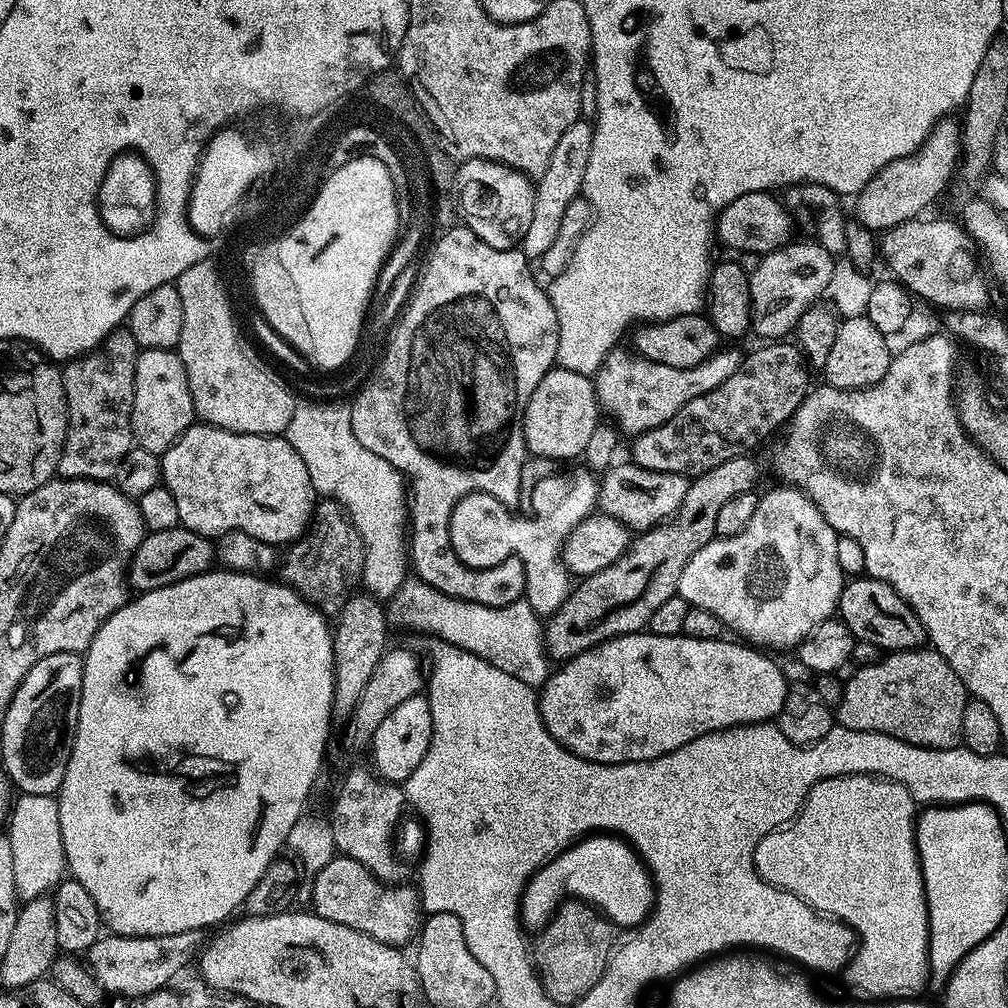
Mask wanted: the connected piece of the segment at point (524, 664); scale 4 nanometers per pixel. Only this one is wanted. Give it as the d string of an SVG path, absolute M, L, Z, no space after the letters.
M412 578L405 581L394 598L395 604L406 625L436 634L436 638L443 643L474 653L506 674L514 674L514 678L532 688L543 687L551 675L552 664L546 653L546 632L541 617L527 599L515 600L509 607L486 607L481 603L446 596L421 580Z

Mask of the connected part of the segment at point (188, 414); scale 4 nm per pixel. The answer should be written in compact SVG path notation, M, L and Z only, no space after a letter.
M145 348L137 355L134 370L134 406L132 407L132 438L135 447L163 454L197 419L196 407L190 394L186 366L182 366L179 351L170 348Z

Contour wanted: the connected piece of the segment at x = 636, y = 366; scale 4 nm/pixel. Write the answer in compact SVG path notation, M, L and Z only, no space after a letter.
M620 346L613 347L594 374L596 399L605 413L616 412L615 421L625 433L639 434L654 426L662 426L662 422L674 418L674 414L678 414L678 410L682 410L690 398L698 398L698 394L710 394L714 386L722 386L722 382L726 382L726 378L738 370L742 352L736 348L723 348L696 366L679 368L662 366L631 351L623 352Z

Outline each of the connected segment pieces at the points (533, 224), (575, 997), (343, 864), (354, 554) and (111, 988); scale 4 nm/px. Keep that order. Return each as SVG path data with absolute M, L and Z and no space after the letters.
M581 118L574 121L570 130L558 138L558 146L554 146L554 154L550 154L550 166L546 166L546 174L535 181L536 197L534 198L534 218L530 218L530 226L522 241L522 251L529 258L539 258L554 242L558 229L562 227L562 214L574 198L581 195L586 165L590 163L590 146L592 145L593 125Z
M568 898L557 905L552 918L539 933L534 963L544 991L558 1006L583 1001L605 972L614 951L615 925L589 903Z
M339 854L311 877L311 911L330 922L338 922L383 944L404 946L417 935L422 923L422 905L417 889L381 884L362 862Z
M333 498L321 499L312 509L308 529L291 541L286 551L288 553L285 556L283 553L282 556L283 583L289 588L295 588L321 612L339 613L348 597L353 595L354 589L361 583L364 570L364 543L343 504Z
M196 932L166 934L165 936L101 935L86 953L86 964L96 983L105 993L139 998L167 989L168 984L201 951Z

